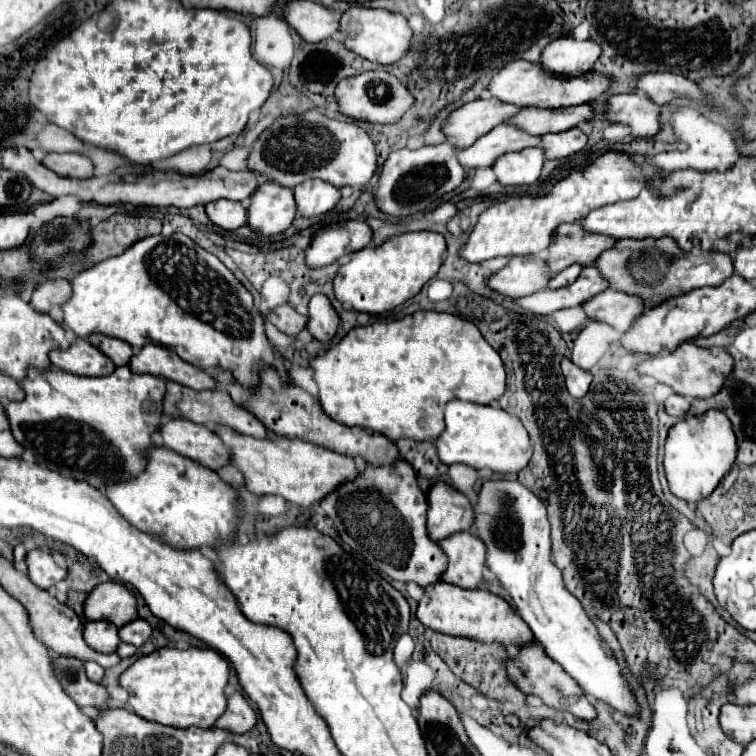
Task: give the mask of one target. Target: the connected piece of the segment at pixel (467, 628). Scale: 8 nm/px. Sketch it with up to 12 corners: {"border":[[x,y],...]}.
{"border":[[429,585],[417,619],[433,631],[521,647],[535,641],[503,597]]}

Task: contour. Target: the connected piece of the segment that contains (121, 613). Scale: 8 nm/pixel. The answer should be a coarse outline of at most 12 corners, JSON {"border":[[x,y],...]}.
{"border":[[123,583],[97,585],[83,603],[87,621],[117,627],[137,617]]}

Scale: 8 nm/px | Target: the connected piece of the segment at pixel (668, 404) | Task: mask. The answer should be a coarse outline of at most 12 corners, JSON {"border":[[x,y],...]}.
{"border":[[681,395],[665,401],[665,411],[673,417],[683,417],[691,401]]}

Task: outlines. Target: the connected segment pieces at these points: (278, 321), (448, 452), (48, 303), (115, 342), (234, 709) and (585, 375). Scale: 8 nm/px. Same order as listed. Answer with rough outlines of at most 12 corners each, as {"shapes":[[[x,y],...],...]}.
{"shapes":[[[281,305],[267,317],[285,335],[297,337],[307,317],[291,305]],[[453,399],[443,463],[519,473],[533,447],[501,407]],[[65,279],[45,281],[35,289],[31,305],[49,313],[71,295]],[[91,335],[117,367],[127,365],[133,347],[121,339]],[[241,691],[227,699],[225,713],[215,729],[233,735],[247,733],[255,725],[255,711]],[[561,361],[567,391],[583,397],[591,385],[591,373],[577,369],[573,361]]]}

